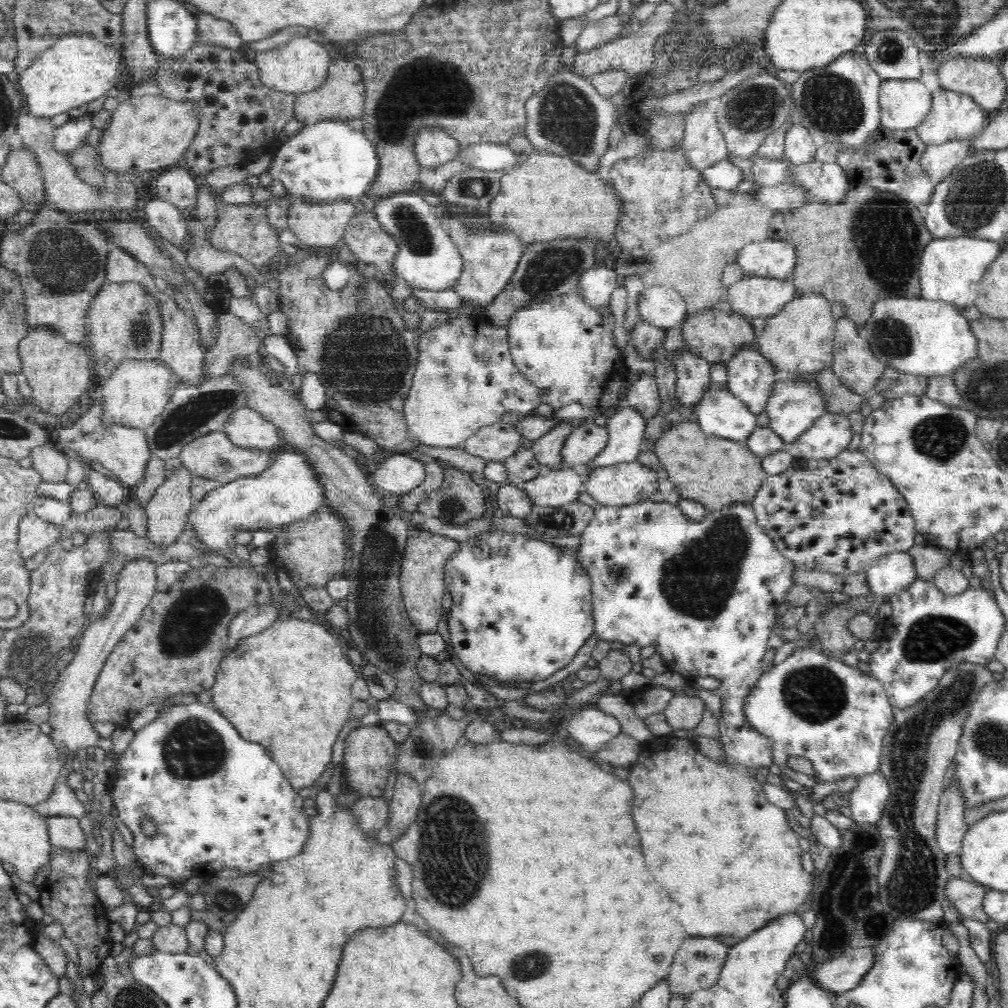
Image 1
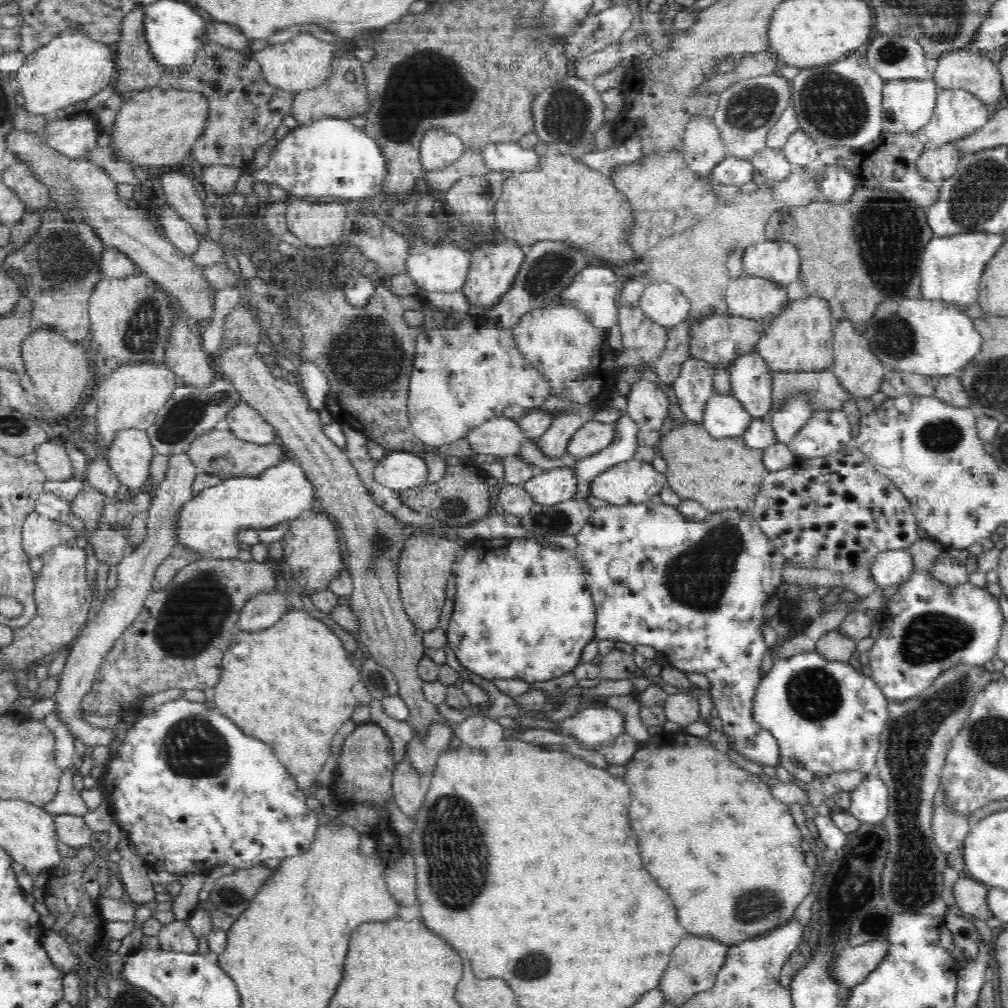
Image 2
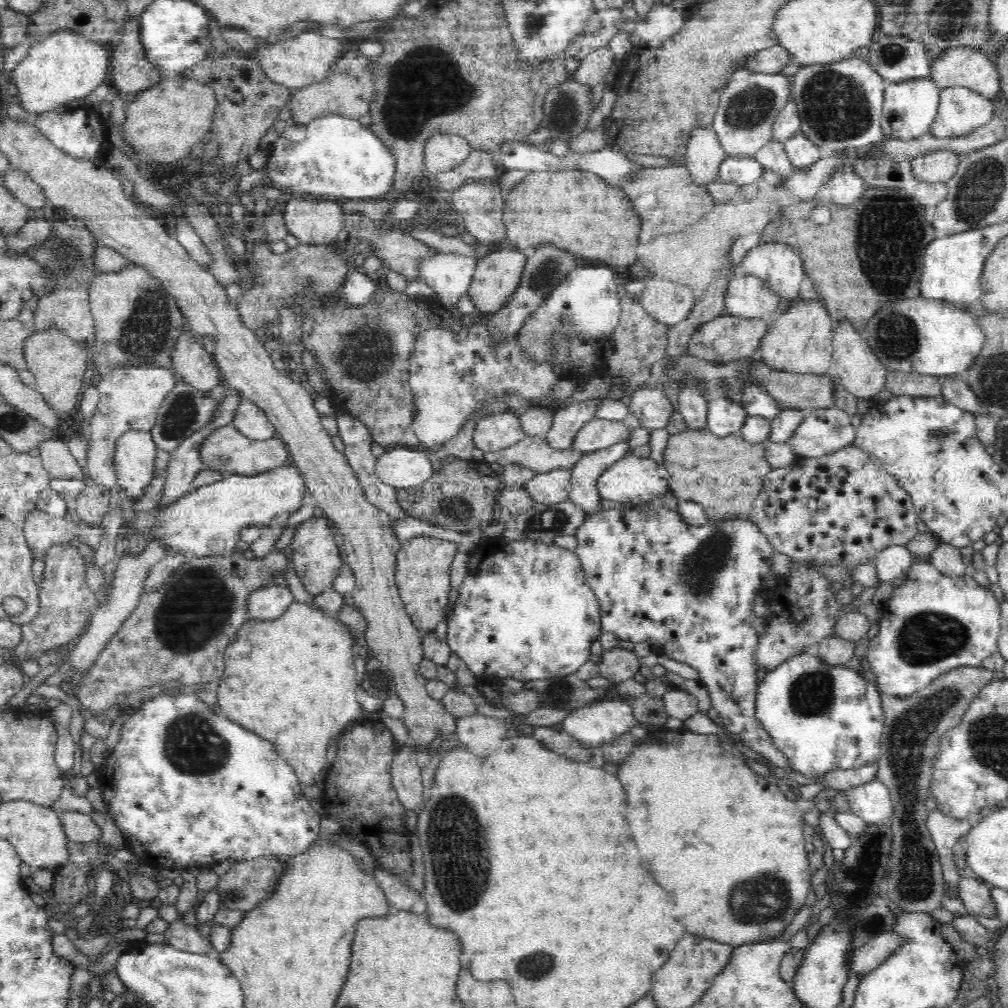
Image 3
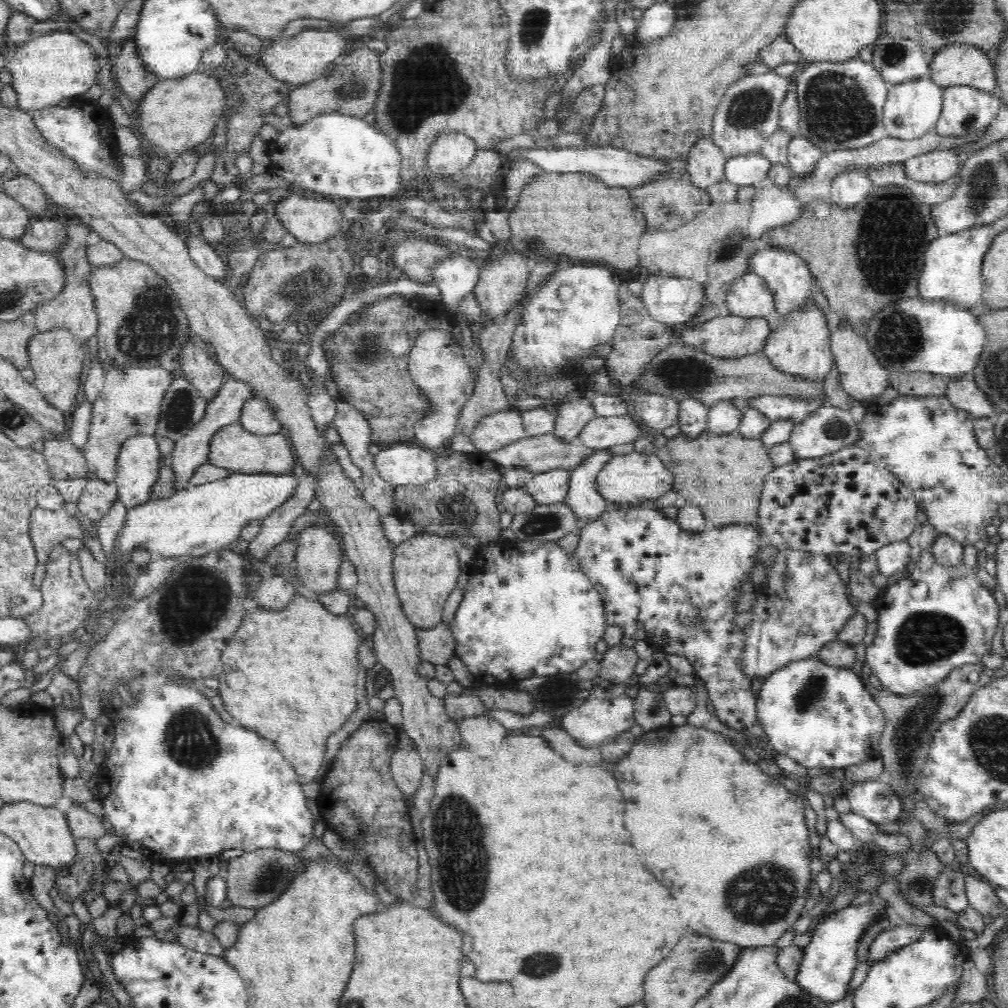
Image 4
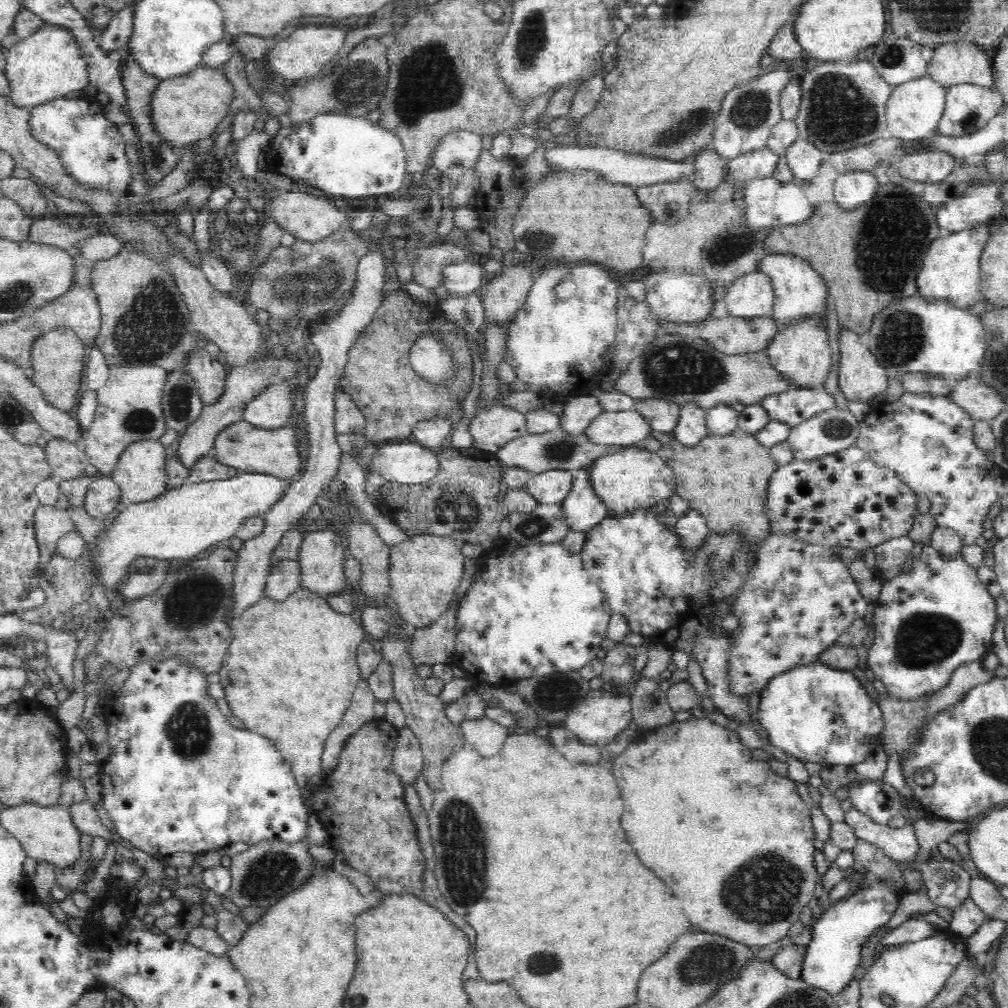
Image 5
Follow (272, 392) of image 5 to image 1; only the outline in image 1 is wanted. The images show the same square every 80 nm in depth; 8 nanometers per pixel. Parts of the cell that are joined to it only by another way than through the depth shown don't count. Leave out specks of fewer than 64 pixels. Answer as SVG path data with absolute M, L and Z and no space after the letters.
M249 406L236 410L223 426L224 434L240 448L271 450L280 442L278 429Z

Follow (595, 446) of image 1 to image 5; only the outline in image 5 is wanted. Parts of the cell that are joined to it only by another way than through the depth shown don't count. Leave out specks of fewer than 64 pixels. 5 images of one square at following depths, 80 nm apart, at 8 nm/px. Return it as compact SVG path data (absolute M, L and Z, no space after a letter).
M634 409L603 412L583 432L594 444L632 445L650 436L648 421Z

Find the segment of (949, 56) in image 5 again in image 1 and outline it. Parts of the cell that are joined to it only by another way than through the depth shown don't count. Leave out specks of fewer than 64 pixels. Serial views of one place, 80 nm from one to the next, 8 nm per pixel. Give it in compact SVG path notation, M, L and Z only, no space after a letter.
M958 56L940 64L937 75L940 88L971 96L986 112L1004 107L1007 84L990 59Z

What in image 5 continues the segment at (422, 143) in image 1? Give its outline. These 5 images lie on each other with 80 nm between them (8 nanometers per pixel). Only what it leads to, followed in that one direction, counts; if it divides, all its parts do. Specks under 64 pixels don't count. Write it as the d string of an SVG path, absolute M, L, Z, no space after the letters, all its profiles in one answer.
M455 131L440 140L434 150L432 167L451 180L458 180L466 170L472 170L482 154L482 137L470 131Z

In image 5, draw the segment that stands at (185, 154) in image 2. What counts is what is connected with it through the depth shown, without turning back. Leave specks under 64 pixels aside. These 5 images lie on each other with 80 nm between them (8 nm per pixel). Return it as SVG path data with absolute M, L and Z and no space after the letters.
M203 63L188 74L159 81L150 101L154 133L160 134L174 149L192 146L215 132L218 123L228 114L233 98L233 87L222 68L210 68Z

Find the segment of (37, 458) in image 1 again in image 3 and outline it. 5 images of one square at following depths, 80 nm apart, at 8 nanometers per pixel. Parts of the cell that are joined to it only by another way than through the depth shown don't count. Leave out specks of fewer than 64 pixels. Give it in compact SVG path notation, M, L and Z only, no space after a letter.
M52 438L39 444L43 467L52 479L82 479L84 462L77 460L68 449L67 439Z

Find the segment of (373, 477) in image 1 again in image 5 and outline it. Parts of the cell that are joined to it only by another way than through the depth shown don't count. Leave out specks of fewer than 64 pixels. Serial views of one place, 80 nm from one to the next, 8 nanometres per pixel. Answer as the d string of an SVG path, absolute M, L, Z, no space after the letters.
M390 441L381 444L371 466L387 481L402 484L422 484L439 471L437 451L417 441Z

